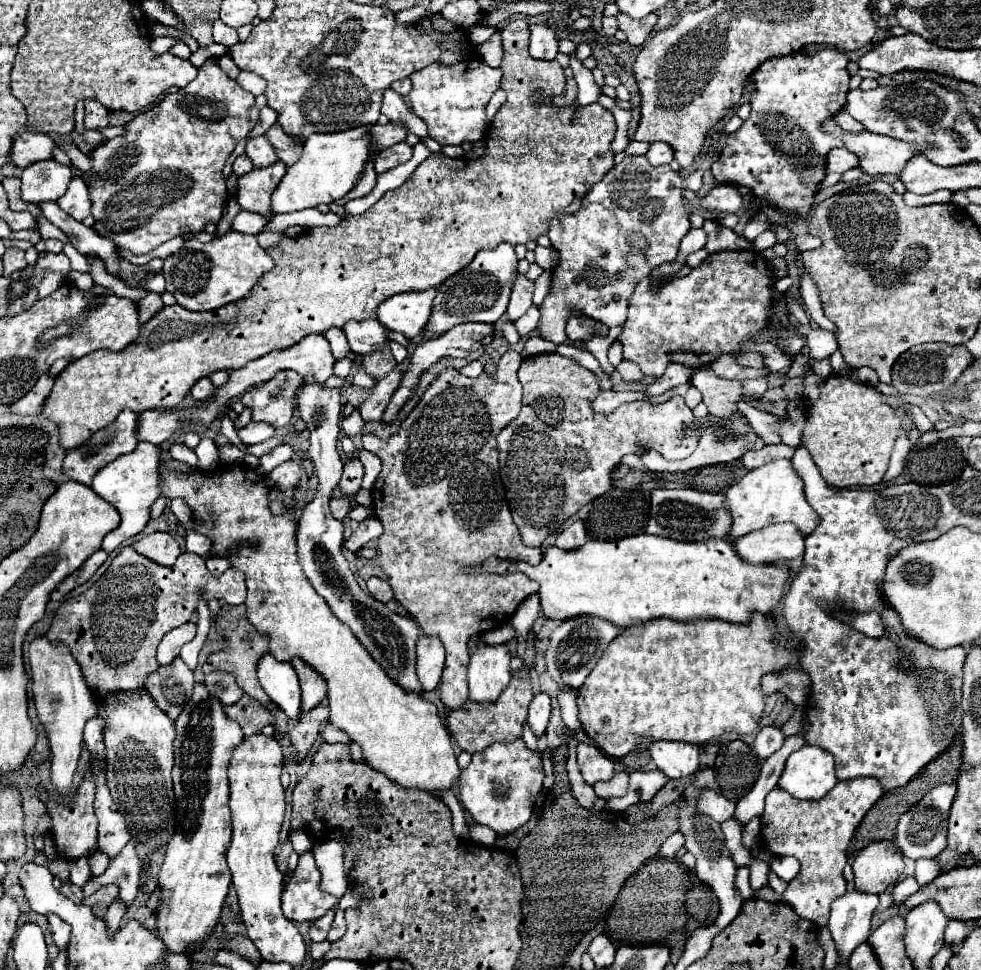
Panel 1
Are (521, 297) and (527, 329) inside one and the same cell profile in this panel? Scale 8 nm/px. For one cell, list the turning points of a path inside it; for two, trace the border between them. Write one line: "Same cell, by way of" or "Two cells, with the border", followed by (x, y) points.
Two cells, with the border (514, 323), (516, 320), (518, 320), (518, 318), (520, 318), (520, 316), (523, 316), (533, 305)

